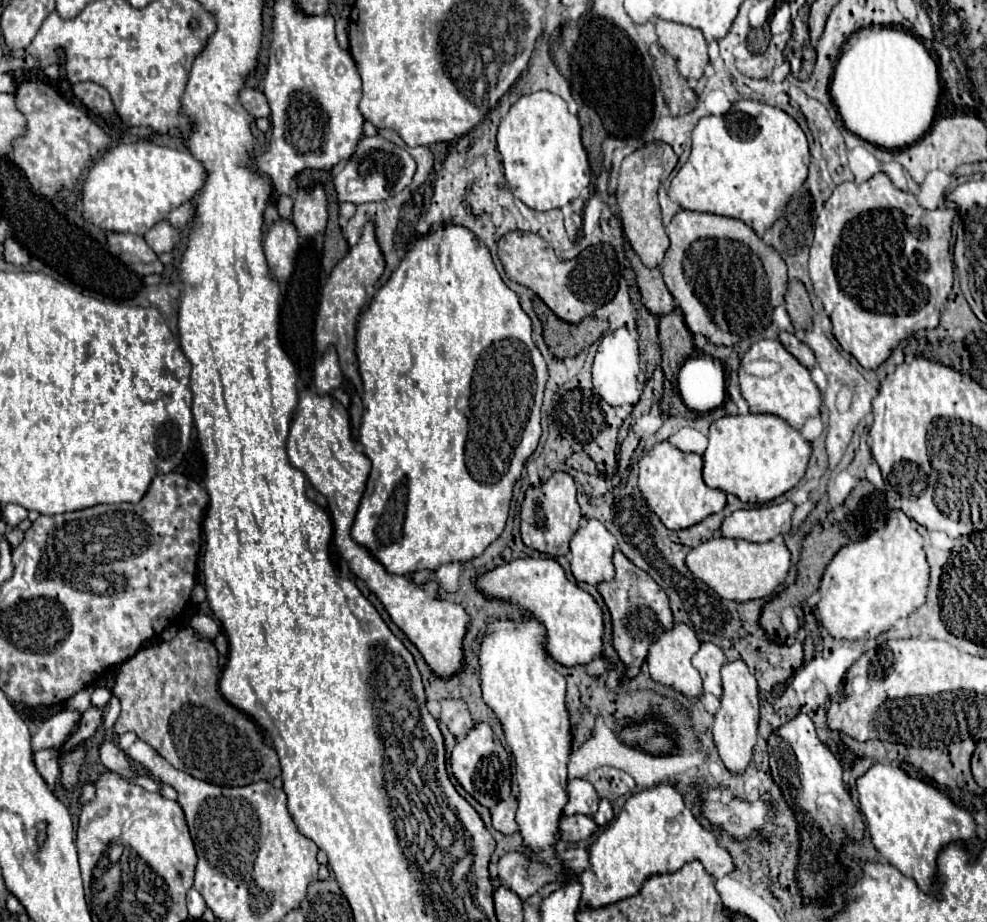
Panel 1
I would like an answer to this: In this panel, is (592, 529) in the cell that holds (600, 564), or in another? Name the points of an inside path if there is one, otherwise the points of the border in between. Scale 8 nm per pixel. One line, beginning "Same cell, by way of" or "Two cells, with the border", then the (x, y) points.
Same cell, by way of (586, 538)

